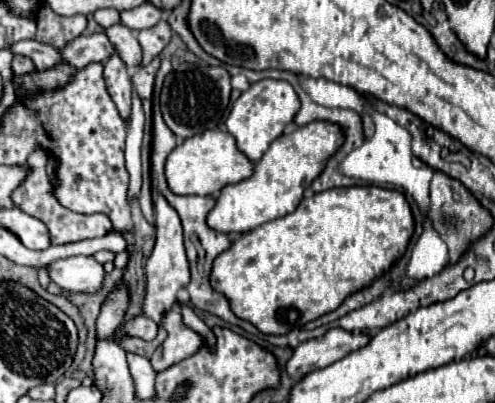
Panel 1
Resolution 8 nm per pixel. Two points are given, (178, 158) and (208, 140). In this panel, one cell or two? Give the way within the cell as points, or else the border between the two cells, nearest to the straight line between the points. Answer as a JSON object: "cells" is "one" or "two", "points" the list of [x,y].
{"cells":"one","points":[[193,147]]}

